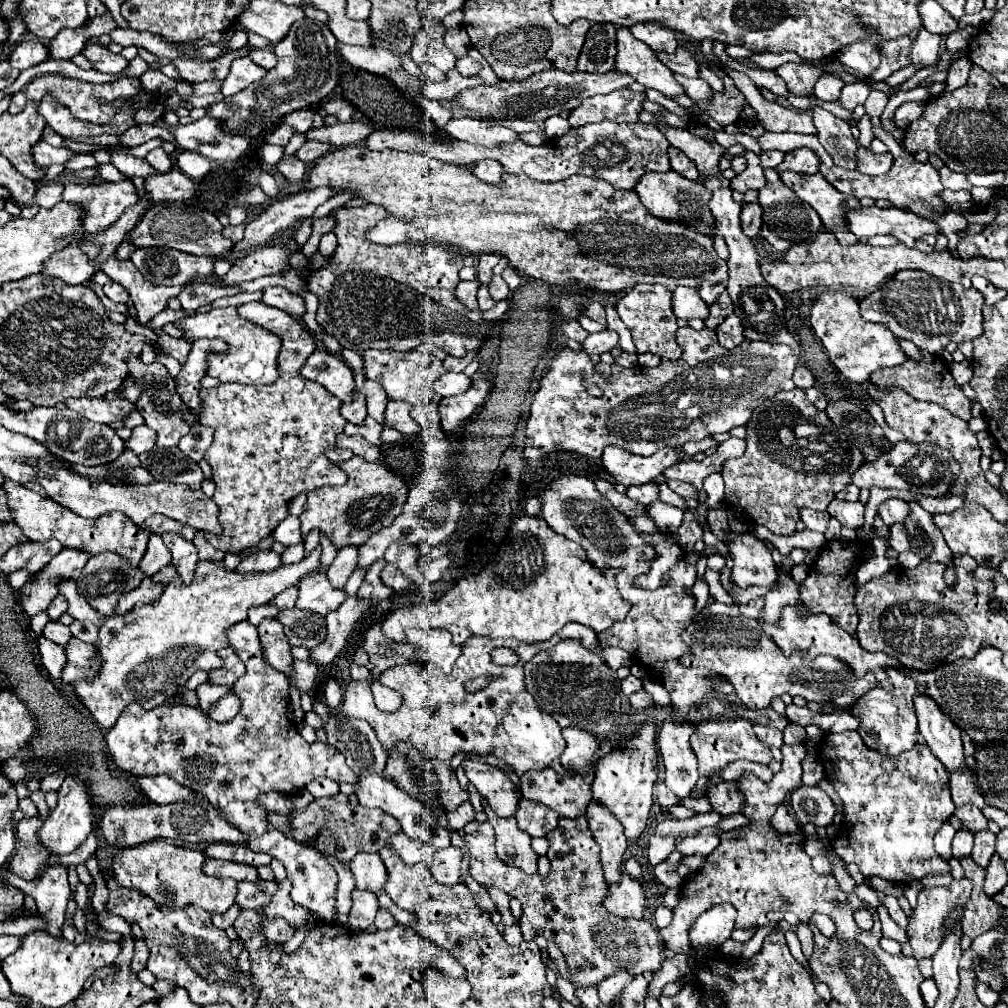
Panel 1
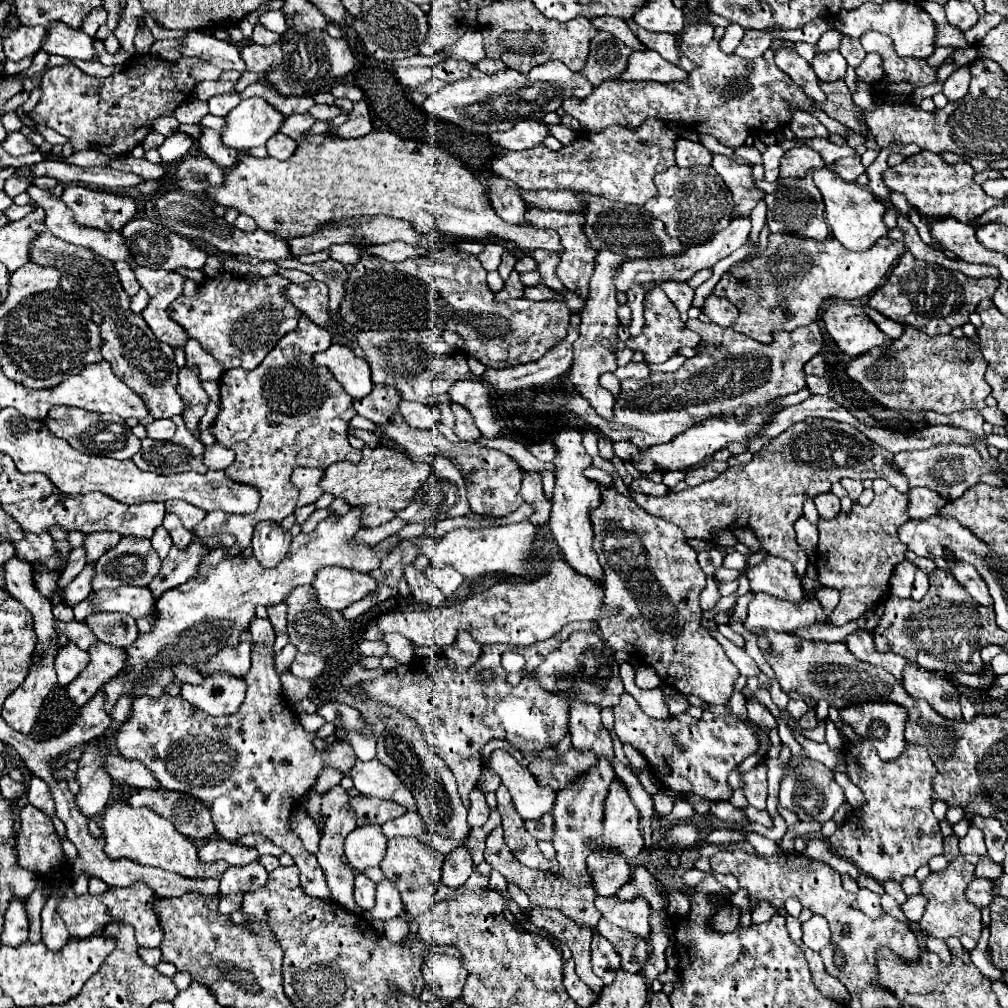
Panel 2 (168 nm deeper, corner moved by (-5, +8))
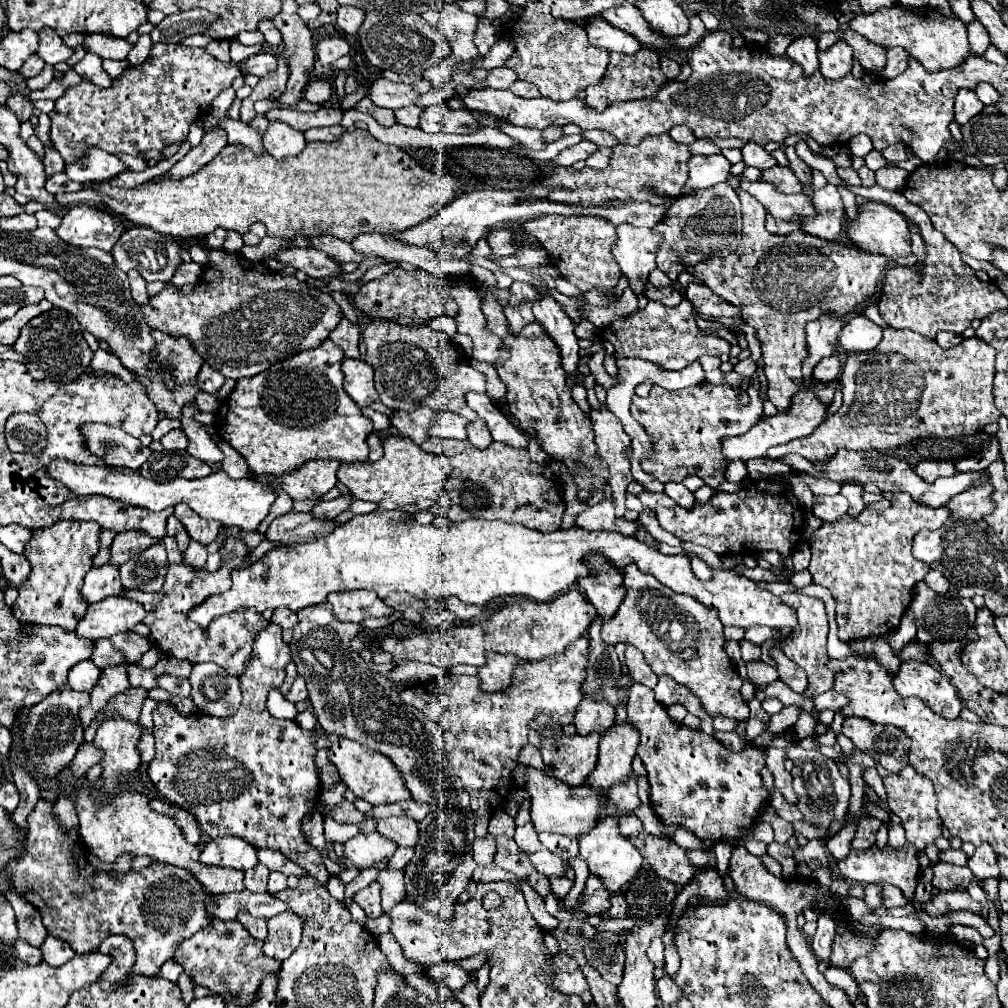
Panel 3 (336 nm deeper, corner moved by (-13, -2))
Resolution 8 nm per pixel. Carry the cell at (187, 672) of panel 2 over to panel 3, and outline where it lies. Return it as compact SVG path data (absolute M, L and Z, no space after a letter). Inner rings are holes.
M160 674L156 678L158 688L170 692L170 694L178 694L178 696L190 696L190 682L188 678L178 678L172 674Z

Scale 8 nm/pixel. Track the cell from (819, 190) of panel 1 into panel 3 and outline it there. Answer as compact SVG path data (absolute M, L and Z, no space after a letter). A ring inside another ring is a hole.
M878 202L860 206L860 214L854 222L848 222L848 238L860 250L872 254L884 254L890 260L910 254L910 228L906 218Z

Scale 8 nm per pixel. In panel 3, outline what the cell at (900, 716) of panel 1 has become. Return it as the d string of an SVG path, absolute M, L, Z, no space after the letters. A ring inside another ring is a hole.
M846 718L842 734L848 736L858 750L880 762L888 772L900 772L904 768L910 740L900 728L876 726L862 718ZM880 746L884 746L884 750L880 750Z

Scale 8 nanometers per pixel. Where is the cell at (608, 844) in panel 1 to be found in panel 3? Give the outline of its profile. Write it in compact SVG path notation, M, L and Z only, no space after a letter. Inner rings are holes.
M588 876L586 880L586 886L578 898L578 904L568 908L562 904L560 900L560 906L566 910L566 912L584 912L586 916L594 916L594 914L600 914L604 912L608 906L610 906L610 892L604 888L604 884L600 882L600 878L594 878L594 876Z

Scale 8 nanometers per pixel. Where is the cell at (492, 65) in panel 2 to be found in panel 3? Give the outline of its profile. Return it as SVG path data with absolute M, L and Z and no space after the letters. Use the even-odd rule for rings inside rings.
M518 80L510 86L510 90L522 98L540 98L540 92L536 90L536 86L532 86L530 82L524 82L524 80Z

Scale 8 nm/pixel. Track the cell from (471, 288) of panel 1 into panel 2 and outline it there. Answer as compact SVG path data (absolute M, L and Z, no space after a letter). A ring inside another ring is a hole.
M490 242L490 244L484 246L484 250L482 250L482 254L478 256L478 260L480 260L480 264L484 266L486 272L492 272L492 270L498 268L502 252L504 252L504 246L500 246L500 244L492 244L492 242Z

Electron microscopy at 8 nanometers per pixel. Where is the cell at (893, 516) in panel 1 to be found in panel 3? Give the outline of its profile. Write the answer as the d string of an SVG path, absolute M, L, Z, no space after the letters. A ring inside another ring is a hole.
M986 484L980 488L970 488L956 498L952 498L946 508L950 510L952 518L972 518L972 520L982 520L988 516L994 506L992 506L992 492L994 486Z

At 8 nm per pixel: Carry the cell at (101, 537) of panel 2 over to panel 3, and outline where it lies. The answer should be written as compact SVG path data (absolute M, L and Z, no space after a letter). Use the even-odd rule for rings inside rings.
M128 530L124 534L118 534L110 546L110 564L120 566L156 542L158 538L152 538L150 534L140 534L140 530Z

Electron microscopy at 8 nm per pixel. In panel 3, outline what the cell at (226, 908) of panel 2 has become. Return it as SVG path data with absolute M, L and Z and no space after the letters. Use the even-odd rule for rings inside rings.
M240 912L236 918L256 940L266 940L266 920L264 918L254 918L248 912Z

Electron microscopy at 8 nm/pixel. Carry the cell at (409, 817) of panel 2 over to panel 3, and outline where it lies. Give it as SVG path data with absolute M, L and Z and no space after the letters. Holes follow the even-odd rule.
M376 818L376 830L394 840L398 846L416 846L418 844L418 822L412 818Z

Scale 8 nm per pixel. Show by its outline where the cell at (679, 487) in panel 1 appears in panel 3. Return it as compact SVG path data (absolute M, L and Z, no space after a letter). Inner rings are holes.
M668 482L666 490L664 490L670 498L674 498L680 506L684 508L692 508L694 506L694 494L684 486L684 484L676 484L676 482Z

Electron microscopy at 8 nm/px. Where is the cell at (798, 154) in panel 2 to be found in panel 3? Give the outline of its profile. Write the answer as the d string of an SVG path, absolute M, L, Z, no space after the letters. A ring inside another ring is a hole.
M772 166L768 170L762 170L760 178L764 178L766 182L772 182L776 186L776 190L782 190L784 194L802 192L802 182L794 176L794 172L790 168Z

